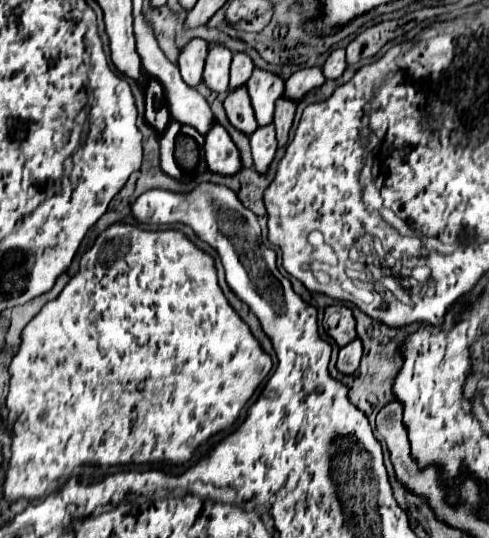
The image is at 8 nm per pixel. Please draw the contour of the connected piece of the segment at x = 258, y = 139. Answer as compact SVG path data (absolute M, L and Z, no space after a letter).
M266 124L262 128L256 128L256 132L250 136L250 144L252 144L254 166L258 166L260 172L266 172L268 164L272 162L272 158L276 154L276 148L278 148L274 124Z

